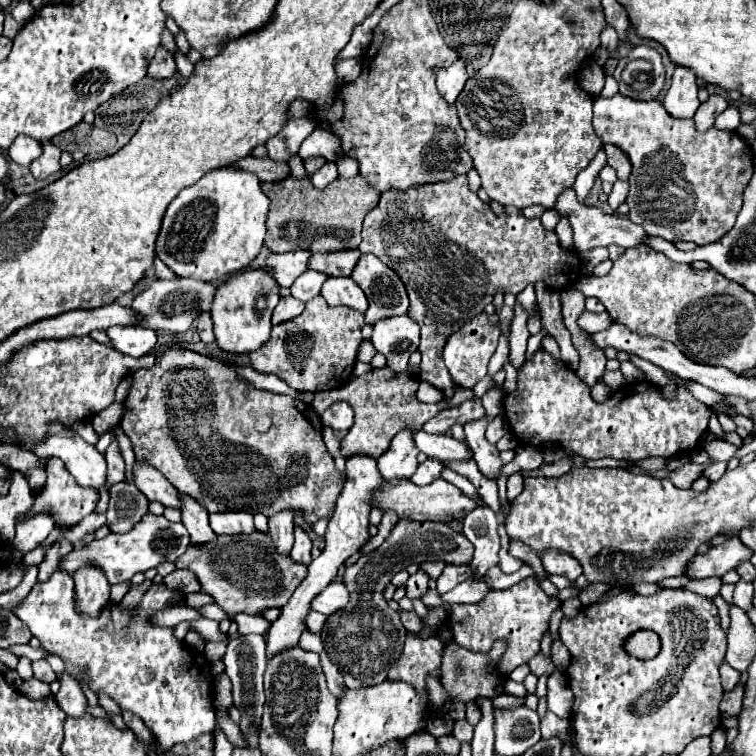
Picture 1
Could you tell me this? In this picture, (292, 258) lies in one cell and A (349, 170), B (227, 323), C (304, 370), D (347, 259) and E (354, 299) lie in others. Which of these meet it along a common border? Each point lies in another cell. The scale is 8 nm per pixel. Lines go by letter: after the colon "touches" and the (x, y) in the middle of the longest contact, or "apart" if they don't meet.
A: apart
B: touches (273, 276)
C: apart
D: touches (309, 260)
E: apart

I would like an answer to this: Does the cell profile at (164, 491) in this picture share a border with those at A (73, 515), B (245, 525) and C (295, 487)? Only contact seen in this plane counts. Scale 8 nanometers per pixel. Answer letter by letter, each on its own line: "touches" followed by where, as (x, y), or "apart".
A: apart
B: apart
C: touches (159, 471)

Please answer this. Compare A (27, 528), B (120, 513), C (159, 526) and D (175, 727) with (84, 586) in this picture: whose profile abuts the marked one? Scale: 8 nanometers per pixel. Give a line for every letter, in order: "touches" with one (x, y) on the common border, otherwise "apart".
A: apart
B: apart
C: touches (97, 565)
D: touches (77, 602)

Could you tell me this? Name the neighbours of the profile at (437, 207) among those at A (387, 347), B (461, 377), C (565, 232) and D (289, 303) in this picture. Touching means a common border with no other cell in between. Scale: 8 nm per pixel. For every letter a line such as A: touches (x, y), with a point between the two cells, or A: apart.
A: touches (418, 324)
B: touches (445, 344)
C: touches (560, 242)
D: apart

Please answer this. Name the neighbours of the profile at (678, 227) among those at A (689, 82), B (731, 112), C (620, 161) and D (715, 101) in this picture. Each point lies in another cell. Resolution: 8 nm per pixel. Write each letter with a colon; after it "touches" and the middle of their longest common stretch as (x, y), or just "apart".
A: touches (671, 114)
B: touches (723, 129)
C: touches (625, 155)
D: touches (698, 129)

